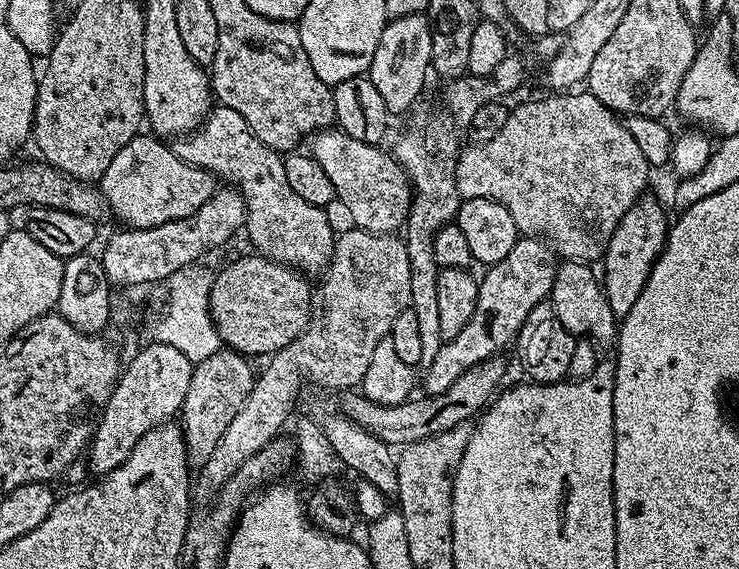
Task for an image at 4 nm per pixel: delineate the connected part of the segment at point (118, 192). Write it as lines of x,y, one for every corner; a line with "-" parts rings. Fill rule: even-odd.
138,134
114,154
114,162
106,166
106,174
98,182
109,213
113,217
116,215
121,225
130,228
162,226
162,222
186,218
218,190
217,177
211,172
182,162
163,139
152,134
144,135

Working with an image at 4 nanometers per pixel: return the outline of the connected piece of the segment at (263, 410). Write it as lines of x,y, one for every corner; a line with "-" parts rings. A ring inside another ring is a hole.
355,226
349,232
341,231
336,237
336,255
332,257
330,273
336,279
337,292
319,293
312,302
312,316
306,330
290,346
272,353
264,373
255,377
242,410
234,414
226,434
218,438
214,454
199,465
190,488
193,501
207,505
235,474
238,466
246,462
262,446
281,435
280,427
288,420
300,383
309,380
324,388
356,390
366,378
366,366
370,366
370,354
374,346
386,339
394,326
394,318
409,303
410,259
405,241
396,234
364,232
-
348,340
348,356
344,356
344,343
-
208,500
208,501
207,501

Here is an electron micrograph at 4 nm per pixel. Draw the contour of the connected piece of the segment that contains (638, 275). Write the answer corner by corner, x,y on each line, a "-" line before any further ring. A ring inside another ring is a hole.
651,194
641,196
634,206
630,206
630,210
626,210
622,222
618,222
608,249
602,257
604,296
610,302
610,310
617,318
622,318
630,314
630,310
634,310
634,302
638,302
638,294
642,294
654,262
660,257
660,251
668,241
669,227
670,216
668,220
663,206

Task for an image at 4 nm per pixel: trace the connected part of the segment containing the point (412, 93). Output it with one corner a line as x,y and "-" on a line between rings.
410,13
389,19
382,30
382,38
378,38
378,50
374,50
370,69
370,79
374,86
378,86
378,94
382,94
382,102
386,102
389,113
407,113
413,107
411,104
419,98
424,88
424,79
430,76
431,62
432,25
427,15

